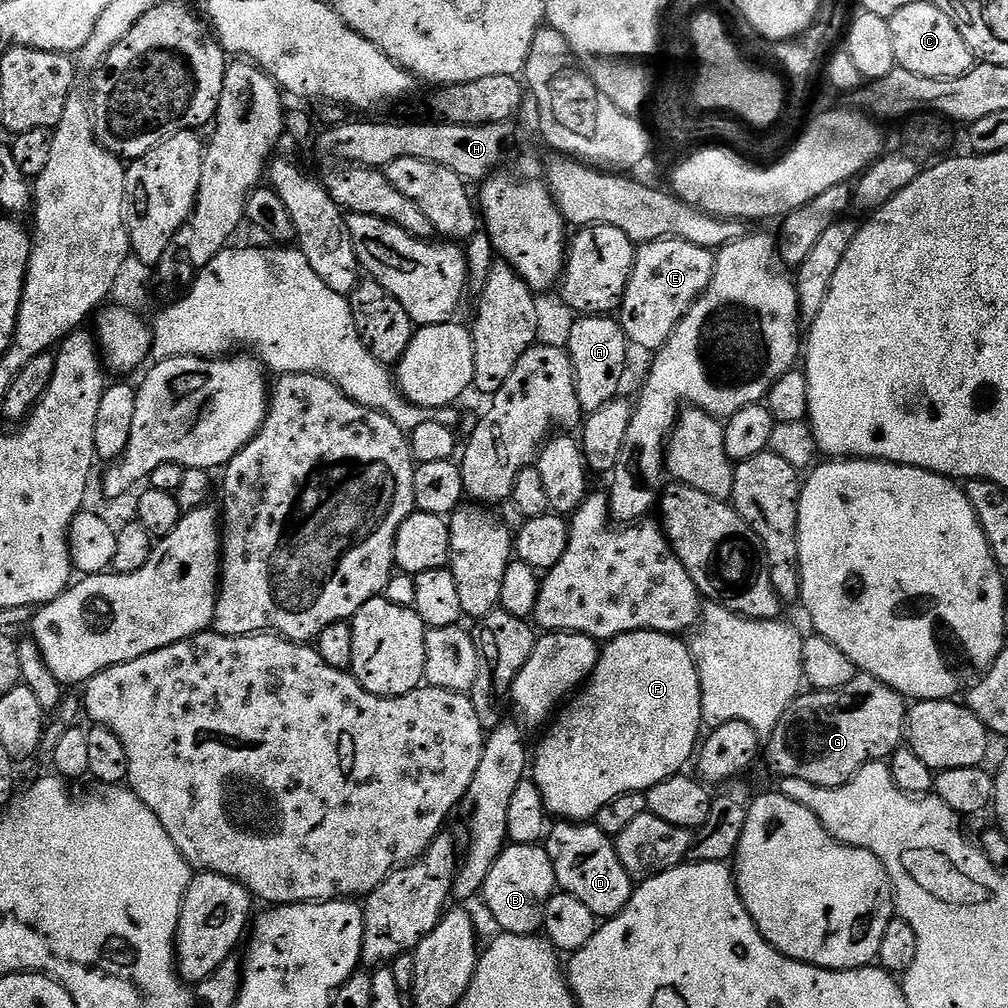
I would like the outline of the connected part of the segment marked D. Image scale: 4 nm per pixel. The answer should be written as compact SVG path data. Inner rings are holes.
M556 822L551 825L550 840L560 844L560 849L554 852L559 891L569 892L571 896L578 898L578 902L590 906L590 910L598 918L614 917L628 905L634 891L634 878L622 866L613 837L606 835L592 822Z

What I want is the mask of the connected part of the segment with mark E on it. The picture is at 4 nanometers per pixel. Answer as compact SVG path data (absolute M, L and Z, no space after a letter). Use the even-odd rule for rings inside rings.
M655 240L652 244L642 244L636 249L636 261L632 267L632 277L624 291L624 301L618 309L618 319L628 336L629 345L658 350L674 334L682 318L692 309L692 303L710 286L716 257L713 249L694 246L685 240Z

